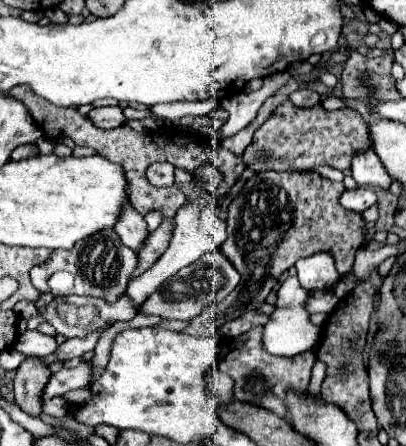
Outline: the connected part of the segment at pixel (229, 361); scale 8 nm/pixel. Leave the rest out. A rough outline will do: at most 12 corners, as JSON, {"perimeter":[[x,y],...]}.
{"perimeter":[[263,328],[217,358],[235,400],[287,418],[285,396],[307,394],[315,354],[269,356]]}

